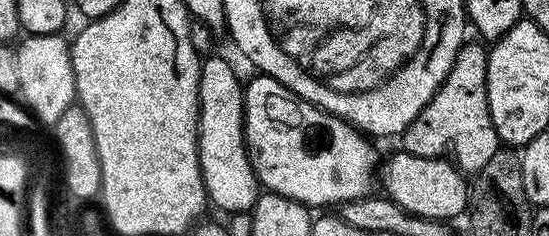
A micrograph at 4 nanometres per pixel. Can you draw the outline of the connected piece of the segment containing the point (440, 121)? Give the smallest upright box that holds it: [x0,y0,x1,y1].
[402,42,502,175]

